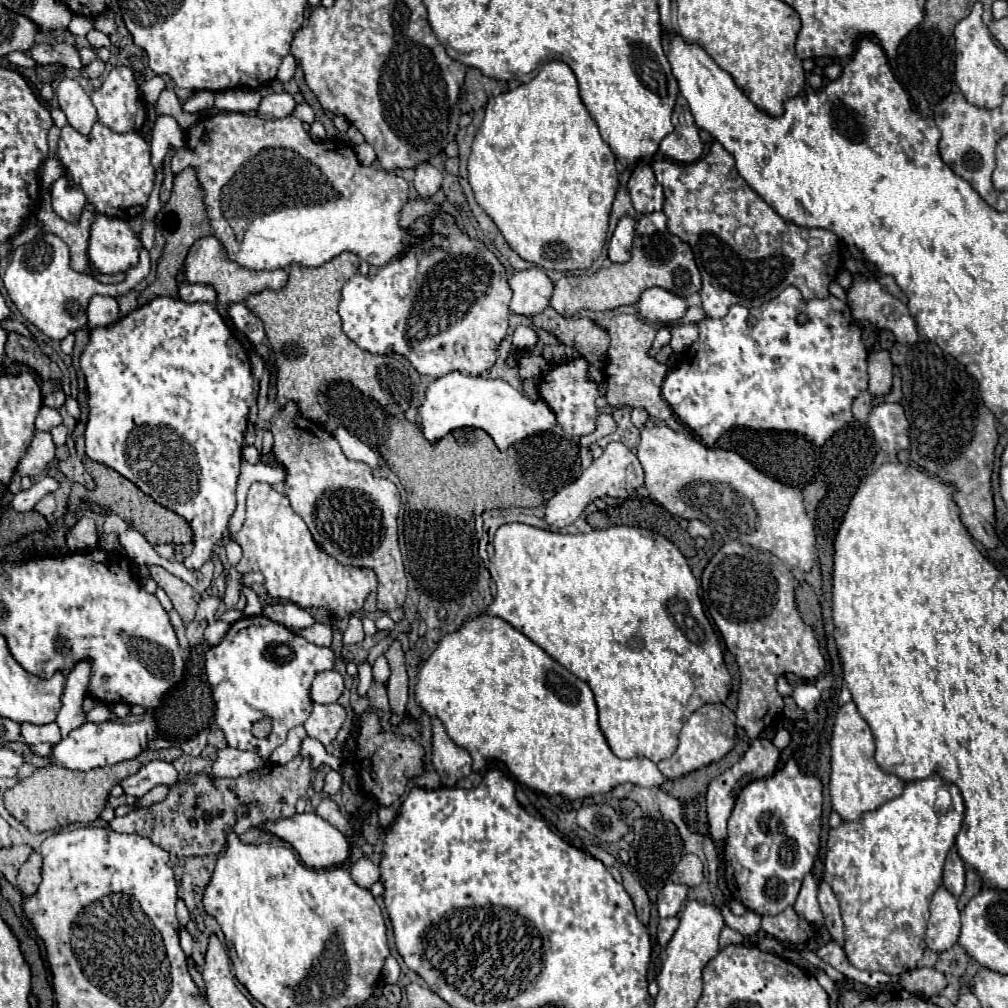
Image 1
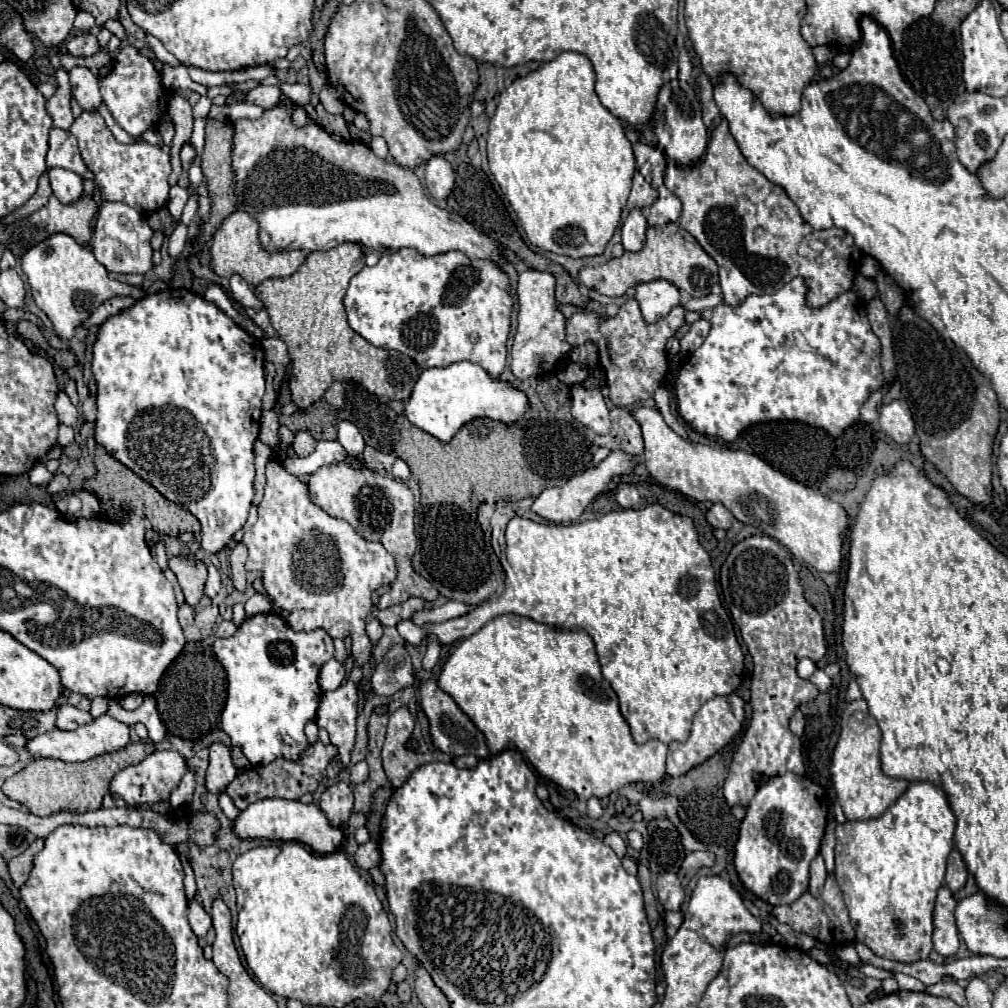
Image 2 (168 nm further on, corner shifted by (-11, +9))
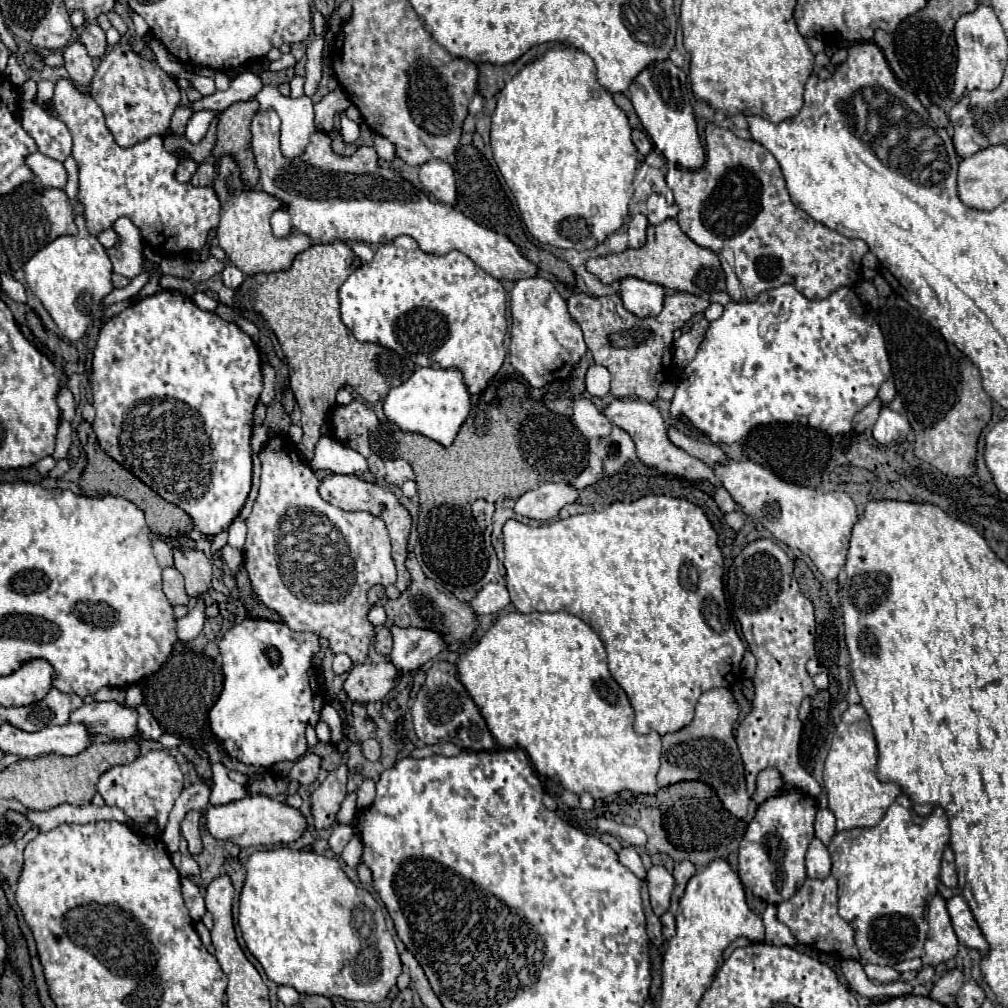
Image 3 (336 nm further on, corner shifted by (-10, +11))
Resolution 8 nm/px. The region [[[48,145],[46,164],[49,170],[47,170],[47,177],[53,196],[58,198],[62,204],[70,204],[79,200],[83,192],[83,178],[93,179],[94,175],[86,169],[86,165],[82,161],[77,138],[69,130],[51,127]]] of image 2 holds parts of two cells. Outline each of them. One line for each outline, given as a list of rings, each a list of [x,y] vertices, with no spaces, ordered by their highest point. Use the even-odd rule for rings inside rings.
[[[51,127],[46,164],[48,168],[64,168],[83,178],[94,178],[82,161],[77,138],[69,130]]]
[[[49,168],[47,177],[53,196],[62,204],[70,204],[79,200],[83,192],[83,177],[64,168]]]

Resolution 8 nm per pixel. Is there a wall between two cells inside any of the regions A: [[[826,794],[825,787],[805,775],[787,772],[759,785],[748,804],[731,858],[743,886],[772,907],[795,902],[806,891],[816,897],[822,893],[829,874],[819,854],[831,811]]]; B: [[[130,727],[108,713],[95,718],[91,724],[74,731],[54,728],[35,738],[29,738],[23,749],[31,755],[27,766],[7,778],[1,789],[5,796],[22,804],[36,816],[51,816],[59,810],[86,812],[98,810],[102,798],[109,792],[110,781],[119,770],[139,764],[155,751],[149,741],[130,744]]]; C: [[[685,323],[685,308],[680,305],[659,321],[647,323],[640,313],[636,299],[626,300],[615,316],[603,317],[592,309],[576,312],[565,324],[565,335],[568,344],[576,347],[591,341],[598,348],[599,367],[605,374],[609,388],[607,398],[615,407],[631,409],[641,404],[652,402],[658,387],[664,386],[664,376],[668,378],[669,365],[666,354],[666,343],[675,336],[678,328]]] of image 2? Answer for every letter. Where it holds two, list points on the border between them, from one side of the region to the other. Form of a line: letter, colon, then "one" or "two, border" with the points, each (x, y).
A: two, border (818, 852), (809, 863), (809, 890)
B: two, border (129, 743), (114, 751), (100, 753), (83, 761), (67, 762), (52, 757), (30, 758)
C: one

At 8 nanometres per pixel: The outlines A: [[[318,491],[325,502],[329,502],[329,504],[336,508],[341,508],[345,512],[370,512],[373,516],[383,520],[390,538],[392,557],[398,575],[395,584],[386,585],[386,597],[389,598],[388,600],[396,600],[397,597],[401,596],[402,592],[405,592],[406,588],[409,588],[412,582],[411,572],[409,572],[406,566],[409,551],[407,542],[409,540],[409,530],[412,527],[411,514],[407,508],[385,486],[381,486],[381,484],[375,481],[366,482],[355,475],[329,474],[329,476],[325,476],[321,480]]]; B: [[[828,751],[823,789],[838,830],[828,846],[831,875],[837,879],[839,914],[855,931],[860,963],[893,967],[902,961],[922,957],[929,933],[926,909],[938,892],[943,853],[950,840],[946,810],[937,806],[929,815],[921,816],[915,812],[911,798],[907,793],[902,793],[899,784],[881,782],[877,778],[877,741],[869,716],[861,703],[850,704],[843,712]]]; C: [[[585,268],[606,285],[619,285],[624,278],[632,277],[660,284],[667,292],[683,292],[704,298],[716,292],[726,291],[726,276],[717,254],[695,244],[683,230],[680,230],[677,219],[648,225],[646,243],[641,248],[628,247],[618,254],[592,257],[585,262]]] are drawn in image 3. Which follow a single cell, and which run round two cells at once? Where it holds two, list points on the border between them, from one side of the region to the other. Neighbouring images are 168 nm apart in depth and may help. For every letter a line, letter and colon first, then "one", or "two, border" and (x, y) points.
A: one
B: two, border (902, 793), (888, 806), (882, 817), (874, 825), (869, 827), (851, 827), (838, 831)
C: one

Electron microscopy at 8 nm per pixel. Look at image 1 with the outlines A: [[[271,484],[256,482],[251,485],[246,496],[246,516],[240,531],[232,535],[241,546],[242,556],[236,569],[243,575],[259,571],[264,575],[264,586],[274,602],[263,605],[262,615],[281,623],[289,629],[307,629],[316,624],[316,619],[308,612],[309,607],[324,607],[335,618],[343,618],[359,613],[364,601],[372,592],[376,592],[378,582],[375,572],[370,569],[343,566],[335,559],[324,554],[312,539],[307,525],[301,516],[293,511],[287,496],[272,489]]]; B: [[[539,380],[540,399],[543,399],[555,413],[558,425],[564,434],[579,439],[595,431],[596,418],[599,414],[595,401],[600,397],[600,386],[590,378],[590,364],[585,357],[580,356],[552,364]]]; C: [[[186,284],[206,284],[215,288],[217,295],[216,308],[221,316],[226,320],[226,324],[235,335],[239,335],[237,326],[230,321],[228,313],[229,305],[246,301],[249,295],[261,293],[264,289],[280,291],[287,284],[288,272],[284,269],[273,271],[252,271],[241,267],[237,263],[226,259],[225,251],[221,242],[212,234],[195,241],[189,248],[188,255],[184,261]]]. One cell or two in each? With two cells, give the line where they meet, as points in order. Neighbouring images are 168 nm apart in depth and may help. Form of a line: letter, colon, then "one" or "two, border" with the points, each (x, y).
A: two, border (275, 601), (294, 602), (306, 609)
B: one
C: one

